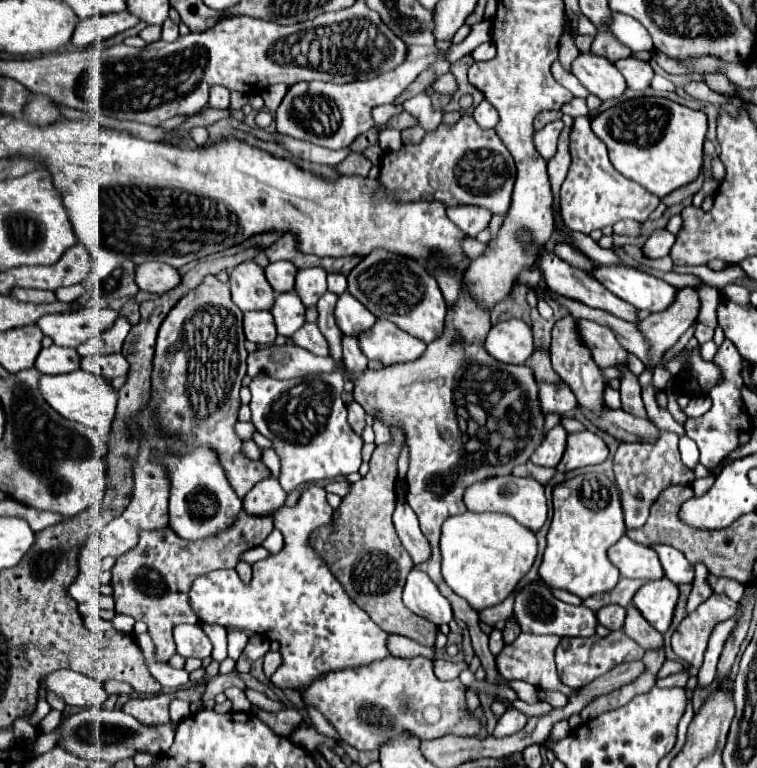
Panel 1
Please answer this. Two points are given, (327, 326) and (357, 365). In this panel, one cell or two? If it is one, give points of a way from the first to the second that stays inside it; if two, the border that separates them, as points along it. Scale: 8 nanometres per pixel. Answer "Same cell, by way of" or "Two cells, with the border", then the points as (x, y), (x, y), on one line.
Two cells, with the border (342, 366), (342, 363), (344, 361), (342, 344), (343, 335)

